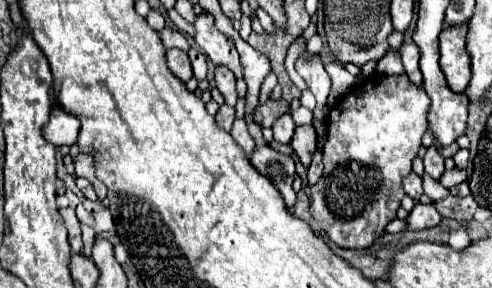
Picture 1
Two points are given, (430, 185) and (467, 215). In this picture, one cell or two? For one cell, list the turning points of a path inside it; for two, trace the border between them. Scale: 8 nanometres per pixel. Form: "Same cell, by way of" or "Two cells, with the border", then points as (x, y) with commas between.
Two cells, with the border (434, 202), (440, 201), (441, 199), (448, 197), (450, 194)

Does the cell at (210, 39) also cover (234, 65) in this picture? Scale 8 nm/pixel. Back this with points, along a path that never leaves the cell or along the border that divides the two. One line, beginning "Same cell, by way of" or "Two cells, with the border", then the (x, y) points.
Same cell, by way of (221, 53)

